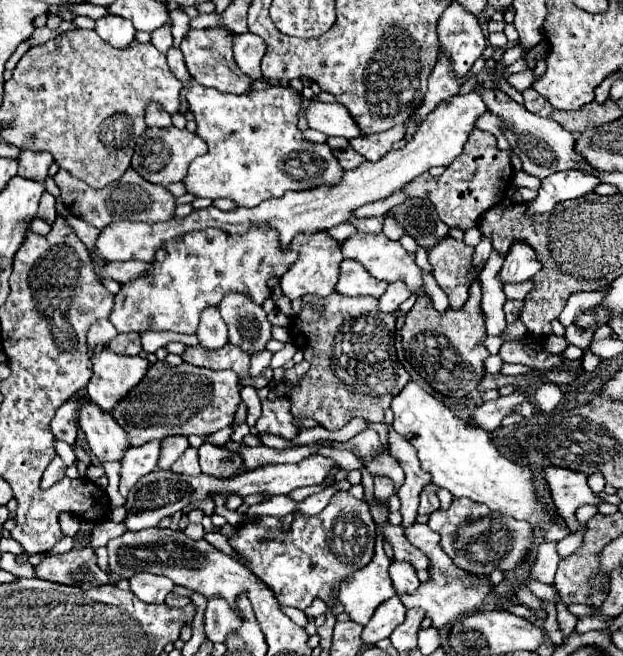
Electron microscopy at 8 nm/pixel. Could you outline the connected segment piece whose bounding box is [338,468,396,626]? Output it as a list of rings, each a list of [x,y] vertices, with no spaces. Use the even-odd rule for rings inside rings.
[[[360,468],[360,472],[362,472],[364,494],[366,494],[364,500],[370,504],[370,514],[372,514],[372,518],[376,522],[376,548],[374,548],[374,558],[372,558],[372,562],[368,566],[364,566],[362,570],[356,570],[356,574],[344,578],[344,582],[340,584],[338,598],[340,598],[342,606],[344,606],[344,610],[350,614],[350,620],[354,620],[356,624],[364,626],[372,618],[374,610],[382,602],[386,602],[388,598],[392,598],[396,594],[396,590],[394,590],[392,580],[390,580],[390,574],[388,574],[388,566],[392,564],[392,560],[386,556],[386,552],[382,548],[382,540],[384,538],[380,538],[380,526],[384,524],[384,518],[388,518],[388,510],[380,510],[380,506],[376,506],[376,502],[372,502],[372,494],[374,494],[374,478],[372,478],[372,474],[368,474],[364,468]]]

